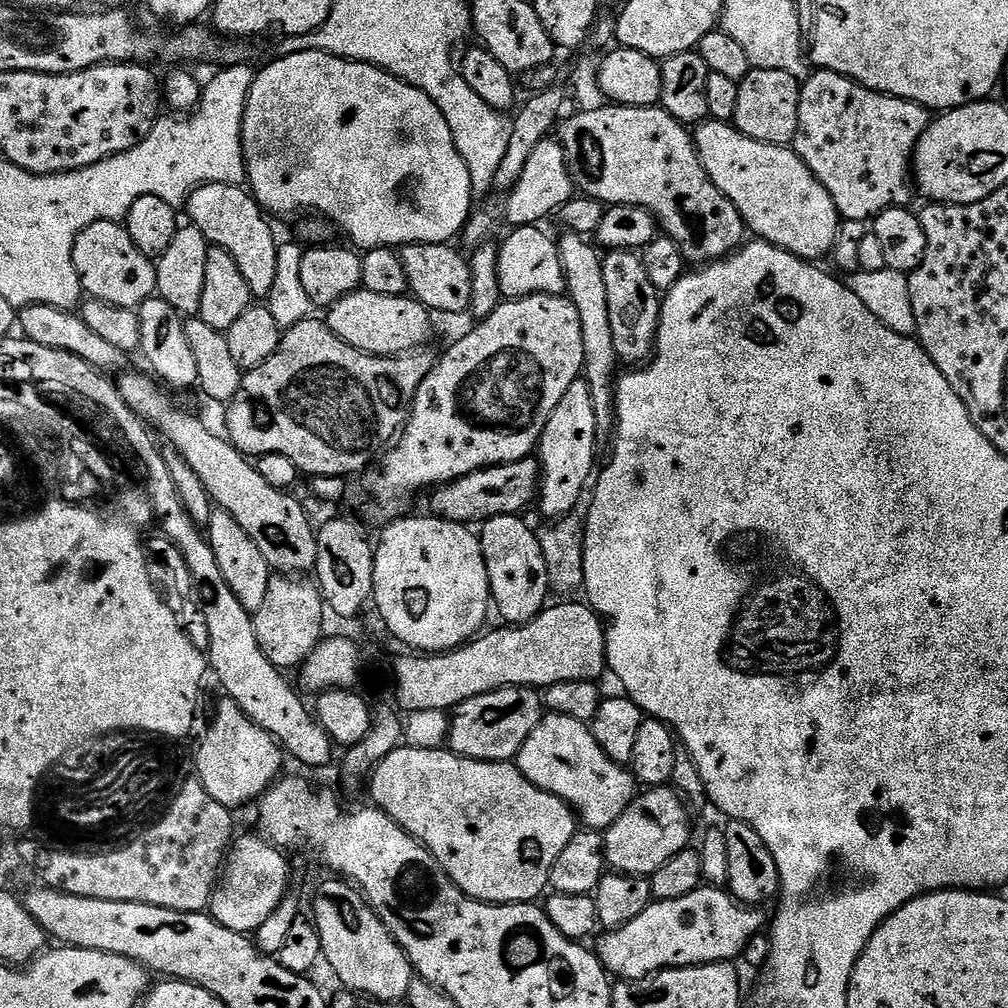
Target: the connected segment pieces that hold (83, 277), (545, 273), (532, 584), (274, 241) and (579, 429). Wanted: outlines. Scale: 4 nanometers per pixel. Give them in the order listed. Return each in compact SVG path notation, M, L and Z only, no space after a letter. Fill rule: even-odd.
M107 220L106 222L94 222L78 234L76 245L74 246L74 266L78 270L81 289L91 299L101 300L110 306L119 308L139 309L140 305L145 304L147 300L153 299L157 295L156 291L156 265L147 256L143 256L134 246L130 238L127 227L123 223Z
M516 226L504 241L499 241L497 274L504 300L521 300L524 296L565 295L566 274L562 270L560 245L542 229L540 226Z
M499 516L483 521L478 535L488 571L491 603L500 611L505 625L528 624L549 603L550 589L546 574L546 558L542 558L539 535L520 516Z
M199 184L188 196L187 212L191 227L202 230L211 247L226 250L238 262L238 270L242 270L253 297L266 298L277 276L278 238L251 191L239 184Z
M575 380L562 394L562 402L554 406L554 414L546 422L540 435L538 459L540 461L540 490L538 508L544 518L559 518L577 511L576 503L580 495L589 487L596 464L596 419L594 418L594 398L590 394L588 381ZM592 467L593 472L592 472ZM588 479L589 484L588 484ZM588 484L588 485L587 485Z

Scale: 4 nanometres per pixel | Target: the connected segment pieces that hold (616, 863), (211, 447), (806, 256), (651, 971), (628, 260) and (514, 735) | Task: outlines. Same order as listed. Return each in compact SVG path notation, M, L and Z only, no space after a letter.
M671 787L641 791L603 833L607 867L623 876L651 878L658 870L662 870L662 866L666 866L666 862L670 862L670 858L674 858L674 854L689 847L692 828L688 825L687 810L685 801Z
M125 371L118 380L126 406L130 406L139 420L157 433L160 431L172 443L169 444L171 451L180 456L194 474L198 474L213 505L219 511L230 514L230 518L234 518L234 522L238 522L238 526L254 538L254 546L262 550L262 558L266 558L269 569L276 574L311 573L316 566L317 531L307 521L301 501L287 491L270 486L270 482L258 474L255 463L236 449L231 440L223 435L215 436L198 417L176 408L175 402L167 396L169 393L151 375L143 376L132 371Z
M707 119L703 124L694 128L696 153L706 170L706 174L734 202L738 214L744 220L744 227L753 237L764 240L768 244L778 246L790 254L809 262L820 262L820 259L836 244L836 235L840 232L842 217L840 211L834 206L834 198L814 178L810 166L798 158L798 154L791 148L782 144L763 144L746 138L731 123Z
M701 886L698 890L694 890L694 894L686 894L686 898L674 898L673 900L657 900L649 904L646 910L642 910L642 914L638 914L638 918L634 918L630 922L626 922L626 926L614 928L603 933L604 937L600 940L600 945L594 948L597 956L599 956L604 967L608 969L613 977L619 978L624 982L639 982L647 980L656 975L657 972L666 972L670 968L694 968L698 964L718 964L721 962L732 962L737 958L743 957L747 944L755 936L761 935L766 920L759 916L757 909L752 906L745 906L732 899L731 895L723 887L720 886Z
M609 251L603 257L602 274L606 274L606 302L610 302L610 330L614 333L617 361L624 366L640 366L653 355L656 331L660 325L662 296L650 282L643 259L635 251Z
M499 688L456 705L448 721L447 747L471 760L515 761L530 730L546 715L541 693L535 688Z

